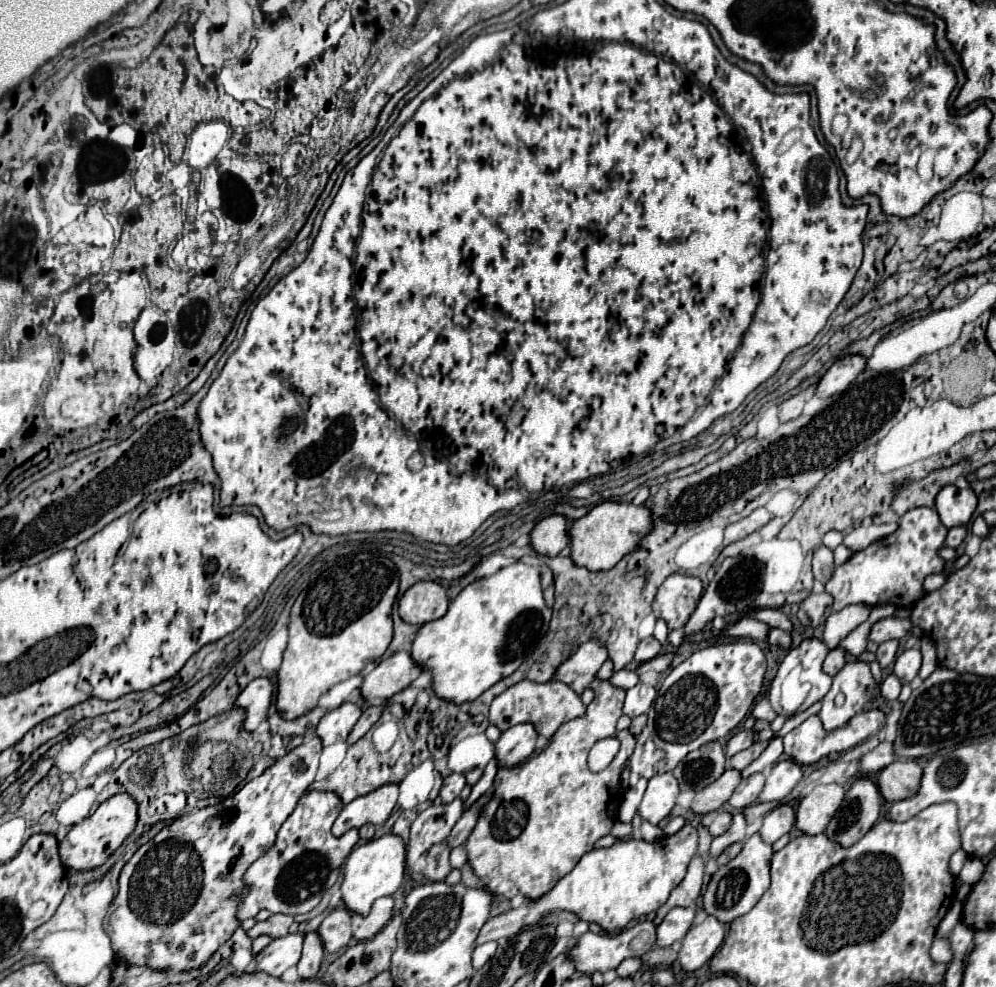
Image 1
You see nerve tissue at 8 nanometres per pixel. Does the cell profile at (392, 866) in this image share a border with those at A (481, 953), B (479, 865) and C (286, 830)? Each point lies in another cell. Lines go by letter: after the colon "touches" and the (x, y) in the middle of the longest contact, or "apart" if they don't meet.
A: apart
B: apart
C: touches (345, 861)

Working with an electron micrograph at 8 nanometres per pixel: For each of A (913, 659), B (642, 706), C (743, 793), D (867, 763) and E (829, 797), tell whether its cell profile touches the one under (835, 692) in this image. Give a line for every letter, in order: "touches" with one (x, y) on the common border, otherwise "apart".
A: apart
B: apart
C: apart
D: apart
E: apart

